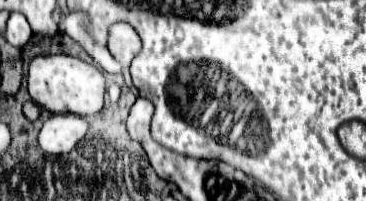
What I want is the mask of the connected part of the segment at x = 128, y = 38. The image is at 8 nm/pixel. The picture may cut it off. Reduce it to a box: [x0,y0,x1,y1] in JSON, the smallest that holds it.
[109,22,141,68]

